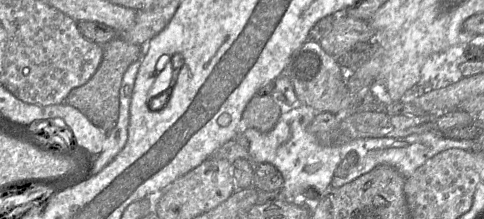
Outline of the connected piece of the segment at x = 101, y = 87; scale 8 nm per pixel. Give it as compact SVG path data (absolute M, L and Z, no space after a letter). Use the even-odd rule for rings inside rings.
M121 35L103 46L103 56L94 75L82 86L73 88L64 103L78 109L107 136L116 126L119 117L120 88L127 68L141 56L142 47L132 44Z

